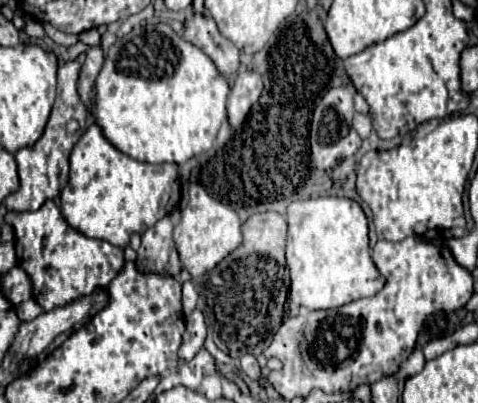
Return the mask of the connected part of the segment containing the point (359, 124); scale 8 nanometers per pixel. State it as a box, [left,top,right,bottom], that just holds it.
[354,112,372,138]

